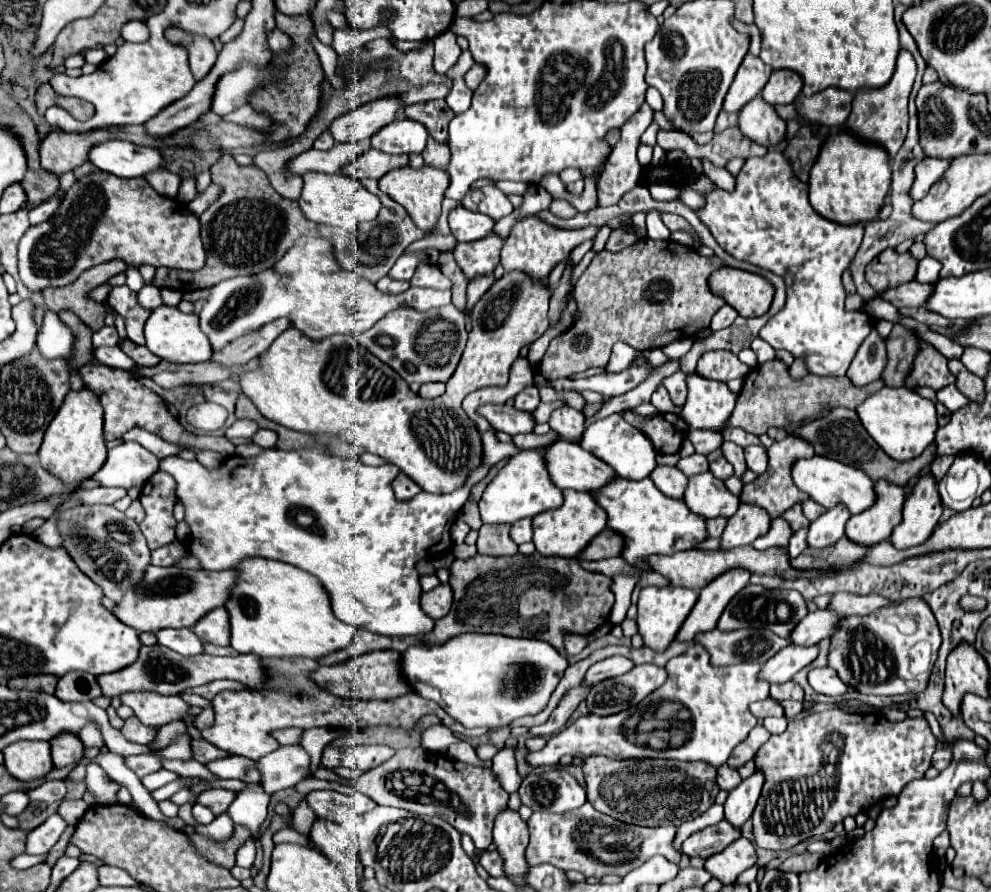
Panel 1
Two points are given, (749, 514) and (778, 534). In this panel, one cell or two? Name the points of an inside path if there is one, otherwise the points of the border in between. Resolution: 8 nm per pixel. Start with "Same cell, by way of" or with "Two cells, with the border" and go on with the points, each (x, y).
Two cells, with the border (753, 544), (757, 539), (759, 539), (759, 537), (763, 537), (763, 535), (767, 534), (767, 531), (769, 531), (769, 529), (771, 528), (773, 519)

